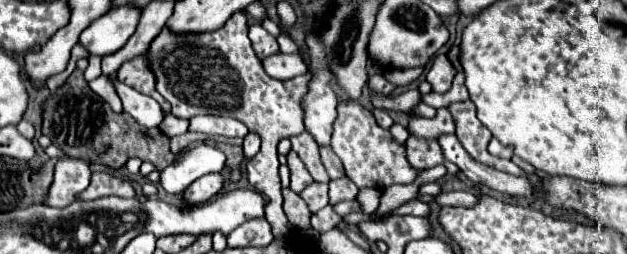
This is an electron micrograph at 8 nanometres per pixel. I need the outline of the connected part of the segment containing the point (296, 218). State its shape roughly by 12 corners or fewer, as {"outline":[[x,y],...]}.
{"outline":[[283,188],[283,210],[297,230],[309,228],[311,212],[291,188]]}

